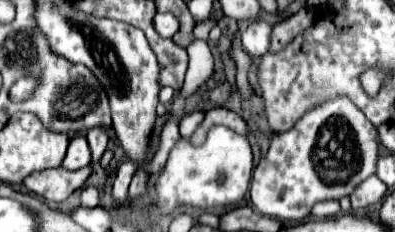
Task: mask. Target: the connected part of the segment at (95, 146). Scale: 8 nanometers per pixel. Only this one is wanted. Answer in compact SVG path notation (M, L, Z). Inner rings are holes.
M91 128L85 138L87 138L89 150L91 150L91 164L97 164L101 160L103 152L107 150L107 130L105 128Z

